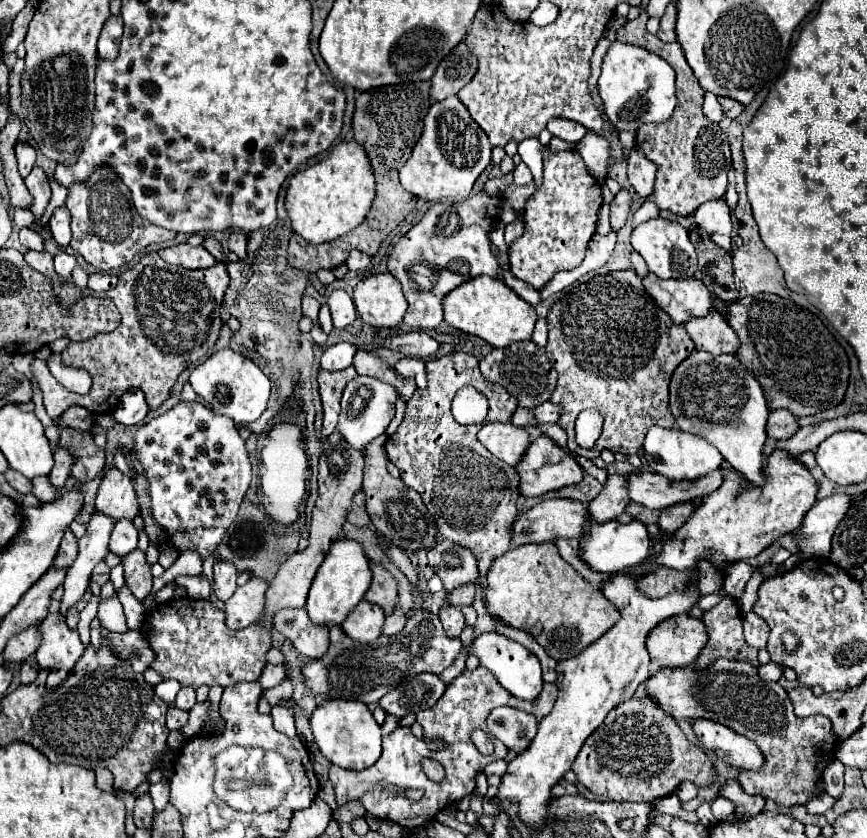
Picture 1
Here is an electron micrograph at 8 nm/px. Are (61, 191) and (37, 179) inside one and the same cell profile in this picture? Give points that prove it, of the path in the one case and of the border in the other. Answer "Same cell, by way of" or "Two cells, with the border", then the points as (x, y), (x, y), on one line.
Two cells, with the border (38, 222), (43, 217), (52, 196), (48, 179)

